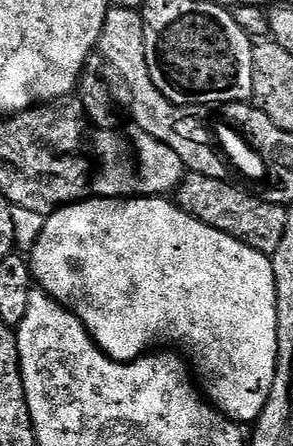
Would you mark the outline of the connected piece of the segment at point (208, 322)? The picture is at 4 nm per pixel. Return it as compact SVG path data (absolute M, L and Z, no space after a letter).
M132 196L129 198L89 198L85 202L73 202L46 215L47 223L37 236L37 244L29 251L31 277L38 289L44 290L53 300L61 303L81 320L91 339L113 360L135 362L156 348L174 348L189 363L198 385L208 402L236 424L254 424L269 400L277 368L277 288L268 255L257 252L229 236L201 224L193 216L179 209L174 201L163 196Z

